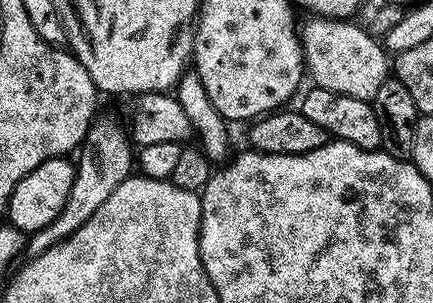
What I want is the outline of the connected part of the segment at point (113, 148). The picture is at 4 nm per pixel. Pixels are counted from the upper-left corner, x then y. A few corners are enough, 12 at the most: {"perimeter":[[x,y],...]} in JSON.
{"perimeter":[[91,124],[77,149],[72,191],[51,224],[29,237],[44,250],[80,230],[132,175],[127,129]]}

